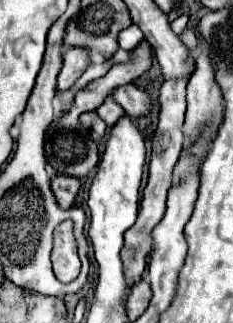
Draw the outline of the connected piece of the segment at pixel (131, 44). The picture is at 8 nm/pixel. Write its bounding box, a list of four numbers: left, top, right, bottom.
[119,26,143,50]

